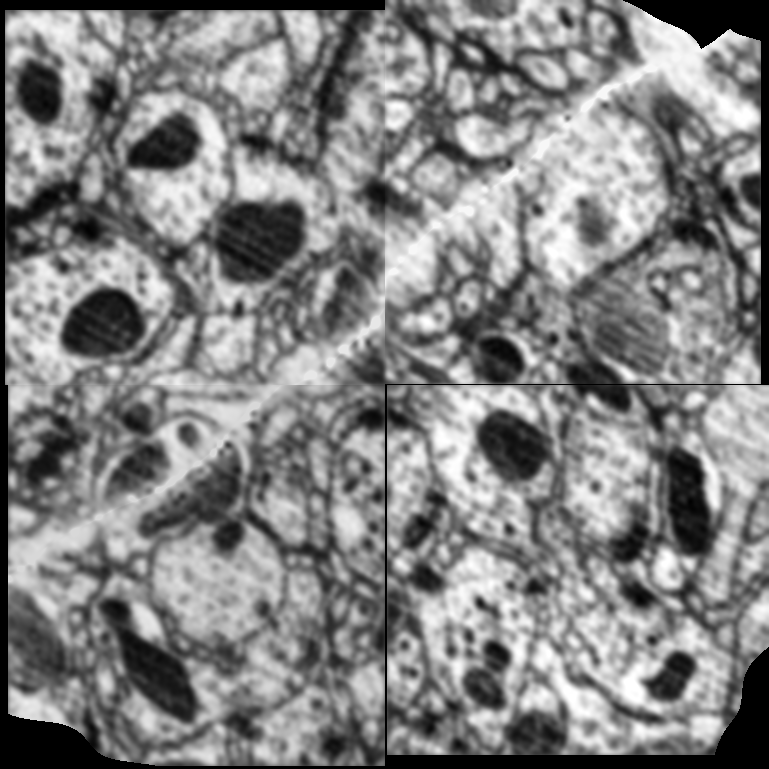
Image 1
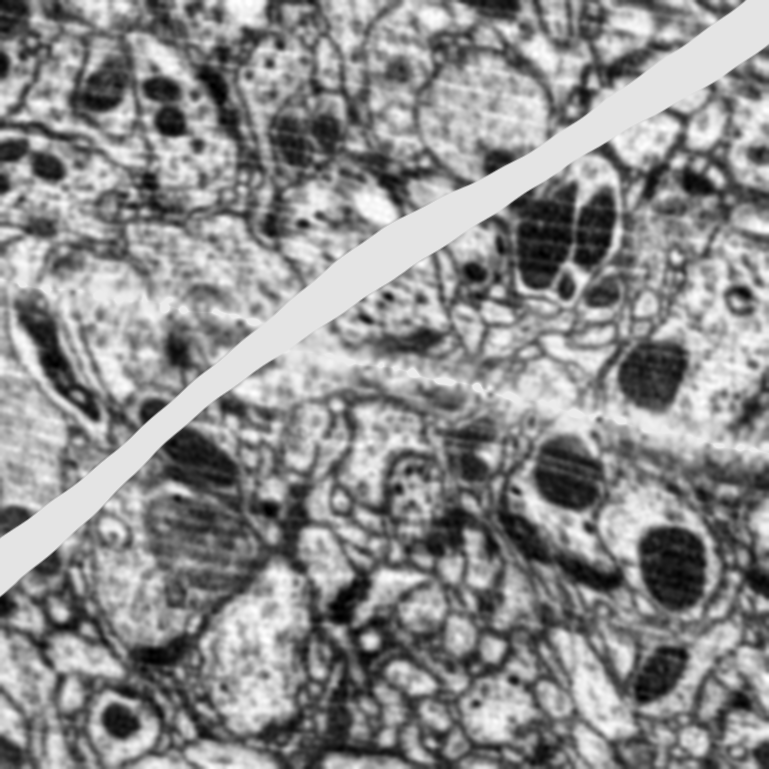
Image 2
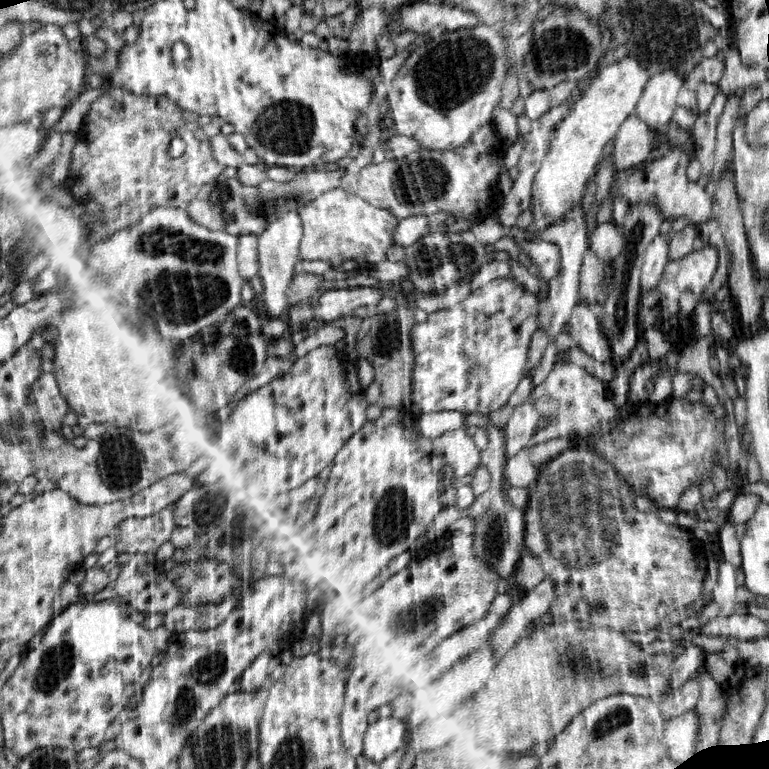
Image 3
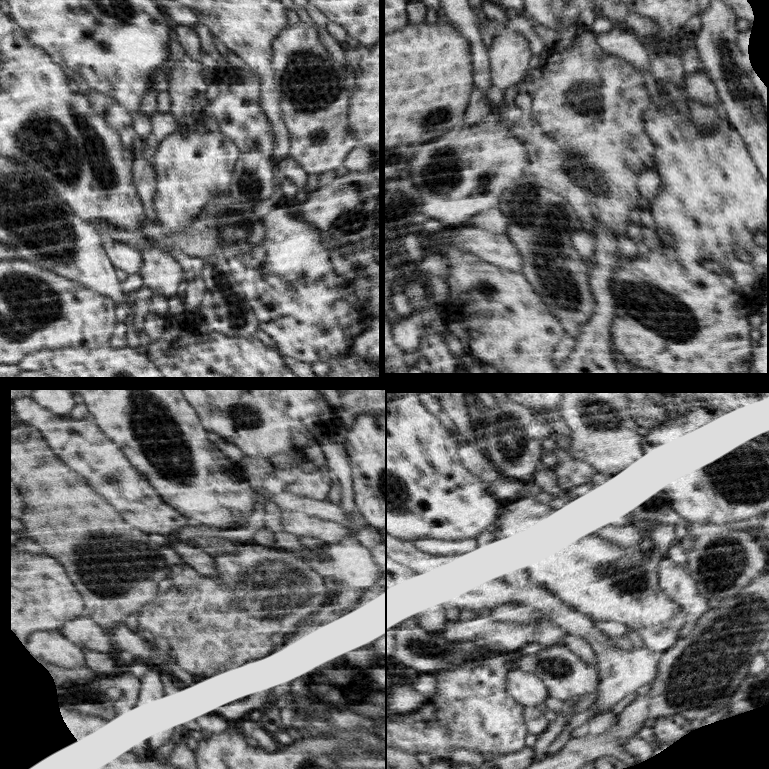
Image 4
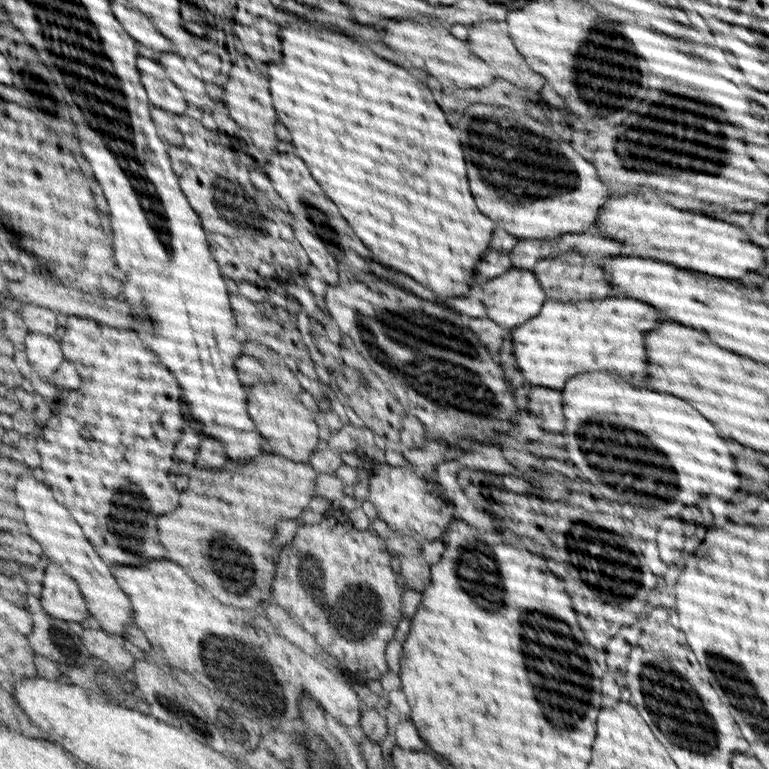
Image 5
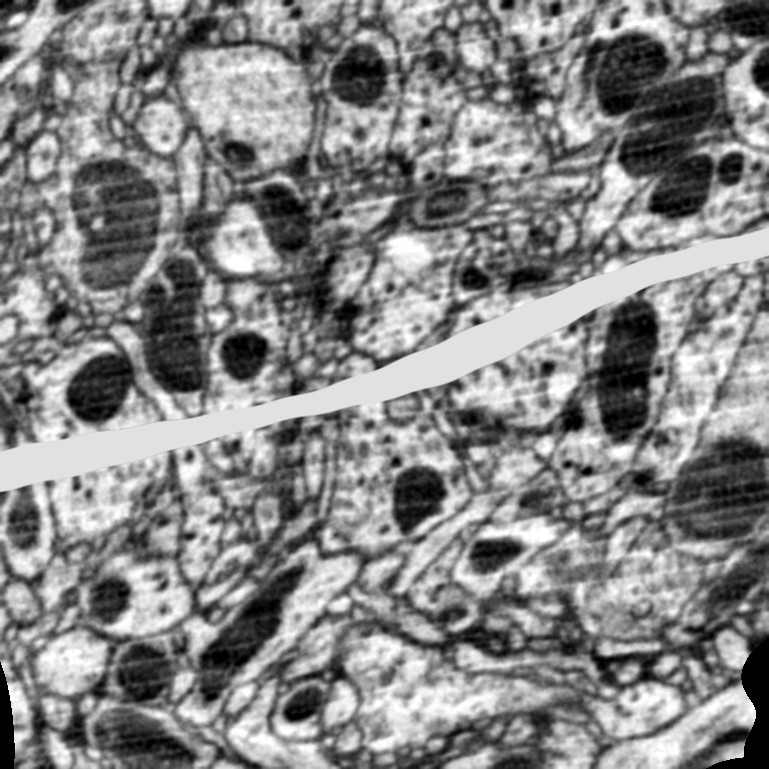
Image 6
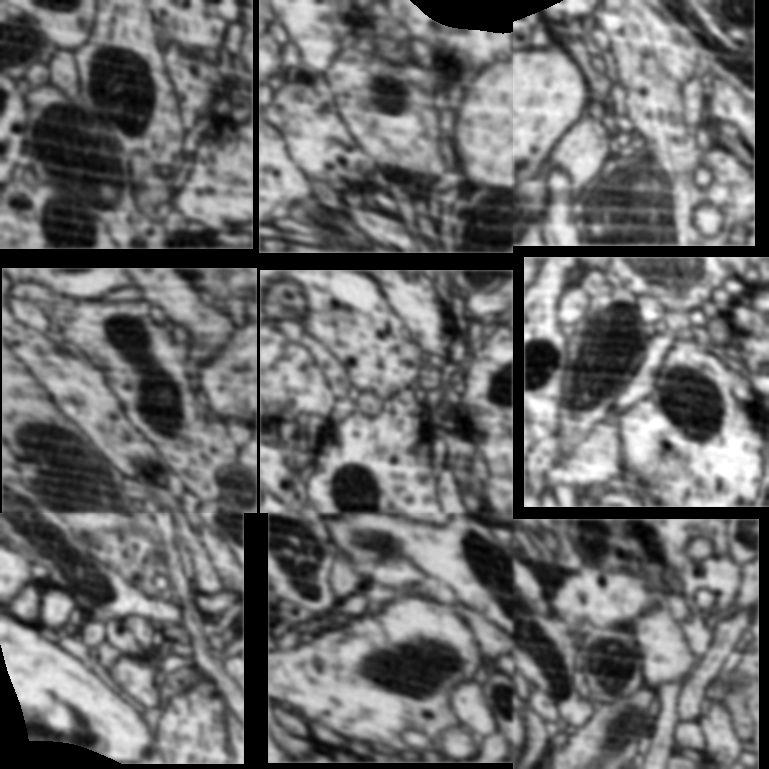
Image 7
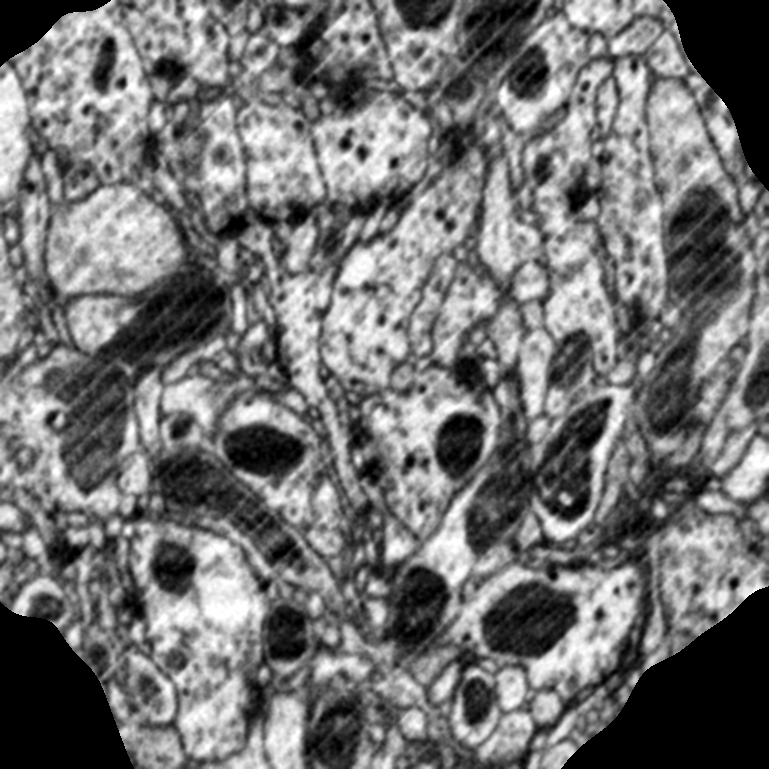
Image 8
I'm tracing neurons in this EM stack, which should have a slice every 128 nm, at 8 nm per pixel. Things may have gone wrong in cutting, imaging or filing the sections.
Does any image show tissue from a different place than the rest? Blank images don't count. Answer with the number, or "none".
5

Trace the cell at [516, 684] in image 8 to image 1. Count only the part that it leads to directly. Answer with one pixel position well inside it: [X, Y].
[481, 137]

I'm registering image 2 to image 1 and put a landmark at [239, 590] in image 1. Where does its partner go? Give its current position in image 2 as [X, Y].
[458, 112]

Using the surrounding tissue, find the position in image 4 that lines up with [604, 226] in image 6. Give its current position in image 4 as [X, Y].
[119, 313]

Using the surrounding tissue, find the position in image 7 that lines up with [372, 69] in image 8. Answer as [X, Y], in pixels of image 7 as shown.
[194, 121]

